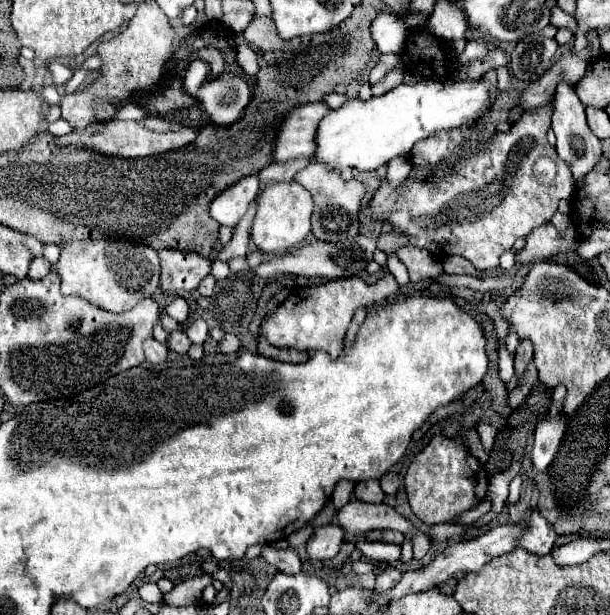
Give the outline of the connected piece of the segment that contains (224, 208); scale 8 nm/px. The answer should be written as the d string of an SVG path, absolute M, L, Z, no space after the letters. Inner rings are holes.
M249 175L249 177L239 179L237 183L227 187L225 191L221 191L211 201L209 215L221 225L235 227L237 221L245 215L249 203L255 199L257 189L259 189L259 177L257 175Z

